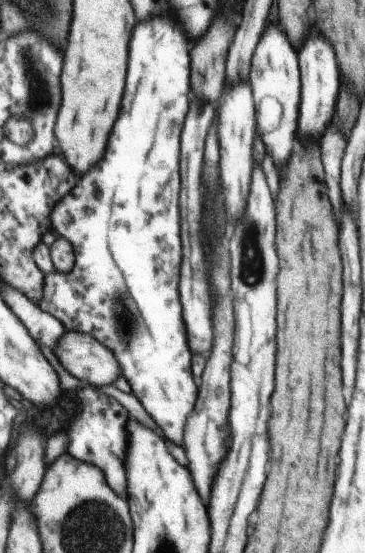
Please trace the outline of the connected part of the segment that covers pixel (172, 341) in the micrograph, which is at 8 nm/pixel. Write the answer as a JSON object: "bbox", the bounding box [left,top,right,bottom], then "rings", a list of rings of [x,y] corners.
{"bbox":[38,17,198,447],"rings":[[[154,17],[146,23],[138,25],[138,31],[134,31],[134,43],[130,43],[130,91],[126,91],[126,107],[122,107],[122,119],[118,119],[118,127],[114,127],[114,139],[110,139],[110,151],[106,151],[106,159],[94,167],[92,175],[82,175],[77,186],[56,206],[49,220],[52,222],[52,231],[57,237],[67,238],[73,243],[75,251],[75,264],[71,272],[58,271],[46,274],[45,297],[38,306],[42,311],[51,313],[59,319],[66,330],[84,332],[94,336],[94,339],[110,347],[118,359],[122,359],[122,371],[126,371],[124,377],[131,387],[131,393],[144,405],[144,409],[151,415],[160,426],[164,437],[176,445],[182,447],[185,439],[185,429],[188,415],[194,411],[194,403],[198,397],[198,387],[192,377],[190,369],[190,349],[186,343],[186,329],[182,321],[182,305],[178,299],[178,283],[180,283],[180,259],[182,259],[182,245],[180,245],[180,211],[178,211],[179,195],[181,190],[180,160],[181,160],[181,133],[185,124],[186,114],[189,110],[191,95],[190,79],[190,55],[188,55],[188,41],[178,23],[174,23],[168,17]]]}

